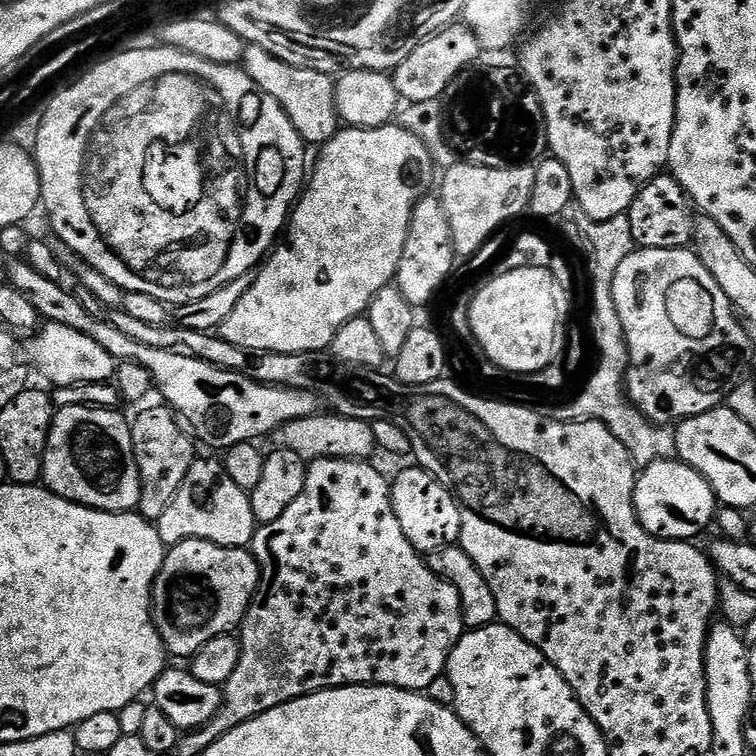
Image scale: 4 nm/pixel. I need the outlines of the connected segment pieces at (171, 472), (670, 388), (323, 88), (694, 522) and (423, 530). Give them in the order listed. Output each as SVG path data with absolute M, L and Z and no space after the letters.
M167 406L159 407L142 409L137 414L136 421L133 419L130 424L142 486L138 511L145 520L153 522L162 518L166 506L170 506L174 494L178 494L178 486L182 486L190 466L198 458L197 445L193 437L178 423L176 413Z
M637 247L628 255L626 262L618 266L612 289L614 306L618 310L618 318L622 318L628 343L626 391L632 405L647 420L665 426L721 407L742 380L740 363L746 360L749 336L736 309L726 294L722 294L722 286L714 282L710 270L702 266L695 251L688 248Z
M257 44L247 45L242 67L260 89L282 106L305 145L322 146L336 135L341 119L336 112L336 80L329 73L282 62L282 58L274 58L274 54L262 50Z
M679 458L659 460L643 469L636 478L634 502L641 526L659 540L695 541L695 536L715 521L718 511L716 495L706 478Z
M419 466L404 468L391 481L394 514L402 526L402 534L421 554L437 552L460 543L460 505L455 496L436 476Z

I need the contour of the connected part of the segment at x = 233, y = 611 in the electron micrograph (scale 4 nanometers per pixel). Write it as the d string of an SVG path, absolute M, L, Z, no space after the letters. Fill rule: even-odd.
M205 540L171 545L152 587L152 620L165 649L191 658L210 638L239 629L259 585L260 563L248 548L227 548Z

